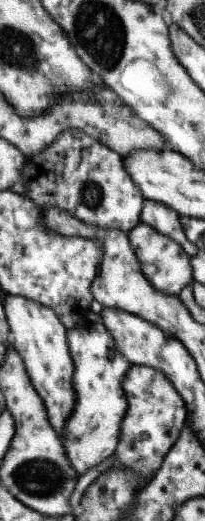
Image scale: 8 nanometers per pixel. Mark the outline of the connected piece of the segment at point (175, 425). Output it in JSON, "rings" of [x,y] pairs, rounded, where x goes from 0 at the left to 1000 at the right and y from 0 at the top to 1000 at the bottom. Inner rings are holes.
{"rings":[[[639,701],[615,712],[590,745],[620,770],[615,791],[585,810],[585,831],[551,881],[512,902],[600,893],[668,916],[737,916],[785,894],[800,875],[902,818],[898,770],[785,712],[702,701]]]}

